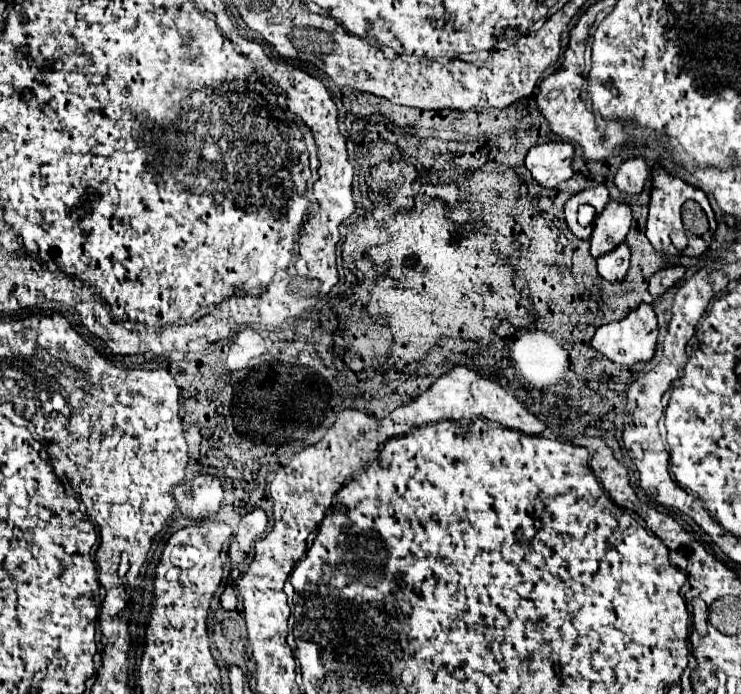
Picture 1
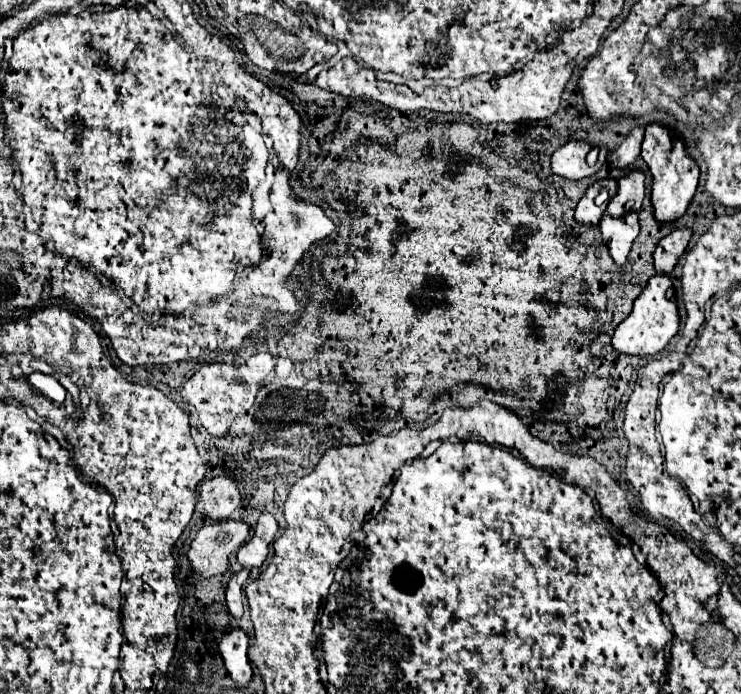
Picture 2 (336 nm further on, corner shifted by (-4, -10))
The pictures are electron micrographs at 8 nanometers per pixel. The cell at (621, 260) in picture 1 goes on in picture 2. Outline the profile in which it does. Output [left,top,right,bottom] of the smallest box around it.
[599,213,639,267]

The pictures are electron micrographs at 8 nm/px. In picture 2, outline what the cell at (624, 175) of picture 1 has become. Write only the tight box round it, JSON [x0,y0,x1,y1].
[609,127,643,171]

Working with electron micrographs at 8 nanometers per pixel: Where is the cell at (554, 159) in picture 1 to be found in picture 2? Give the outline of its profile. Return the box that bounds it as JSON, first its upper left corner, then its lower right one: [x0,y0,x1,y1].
[551,141,595,179]

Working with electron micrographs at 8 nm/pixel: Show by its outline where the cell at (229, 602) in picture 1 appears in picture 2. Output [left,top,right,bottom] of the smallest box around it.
[227,569,250,617]

